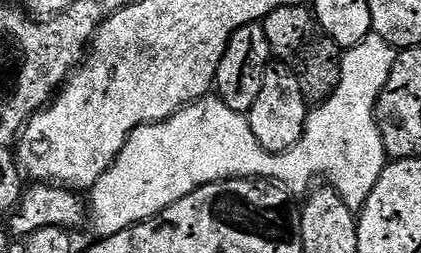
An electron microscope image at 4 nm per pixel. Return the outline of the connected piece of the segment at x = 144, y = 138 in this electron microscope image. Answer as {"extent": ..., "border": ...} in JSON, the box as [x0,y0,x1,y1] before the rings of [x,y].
{"extent":[89,33,396,237],"border":[[[374,33],[367,35],[365,41],[356,47],[346,48],[342,52],[343,64],[337,89],[308,114],[301,141],[297,141],[293,149],[284,151],[281,155],[267,151],[257,141],[257,137],[253,137],[253,129],[244,112],[229,109],[229,105],[225,105],[225,101],[217,97],[197,99],[165,121],[138,127],[125,141],[110,169],[90,188],[89,219],[93,227],[95,223],[96,236],[106,237],[121,233],[121,229],[144,223],[147,219],[160,215],[162,211],[169,209],[169,205],[181,201],[181,197],[193,193],[198,187],[222,179],[266,179],[286,187],[292,193],[298,193],[303,190],[306,192],[318,175],[324,175],[327,178],[324,180],[341,196],[345,205],[349,205],[351,211],[362,211],[365,201],[369,201],[369,193],[373,193],[383,168],[389,162],[375,120],[375,106],[379,104],[379,94],[385,89],[385,81],[389,81],[389,73],[393,73],[396,54],[396,48],[389,41]]]}

